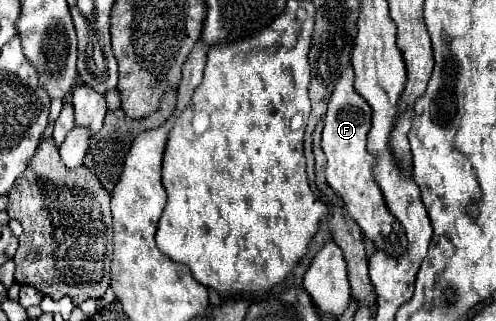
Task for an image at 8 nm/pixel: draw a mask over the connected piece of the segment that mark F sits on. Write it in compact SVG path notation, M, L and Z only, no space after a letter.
M347 68L339 78L325 114L323 152L327 156L327 182L345 200L349 216L361 226L363 234L383 248L383 240L391 234L395 218L387 210L385 198L373 176L375 156L367 150L367 134L371 130L371 106L353 88L353 68Z

